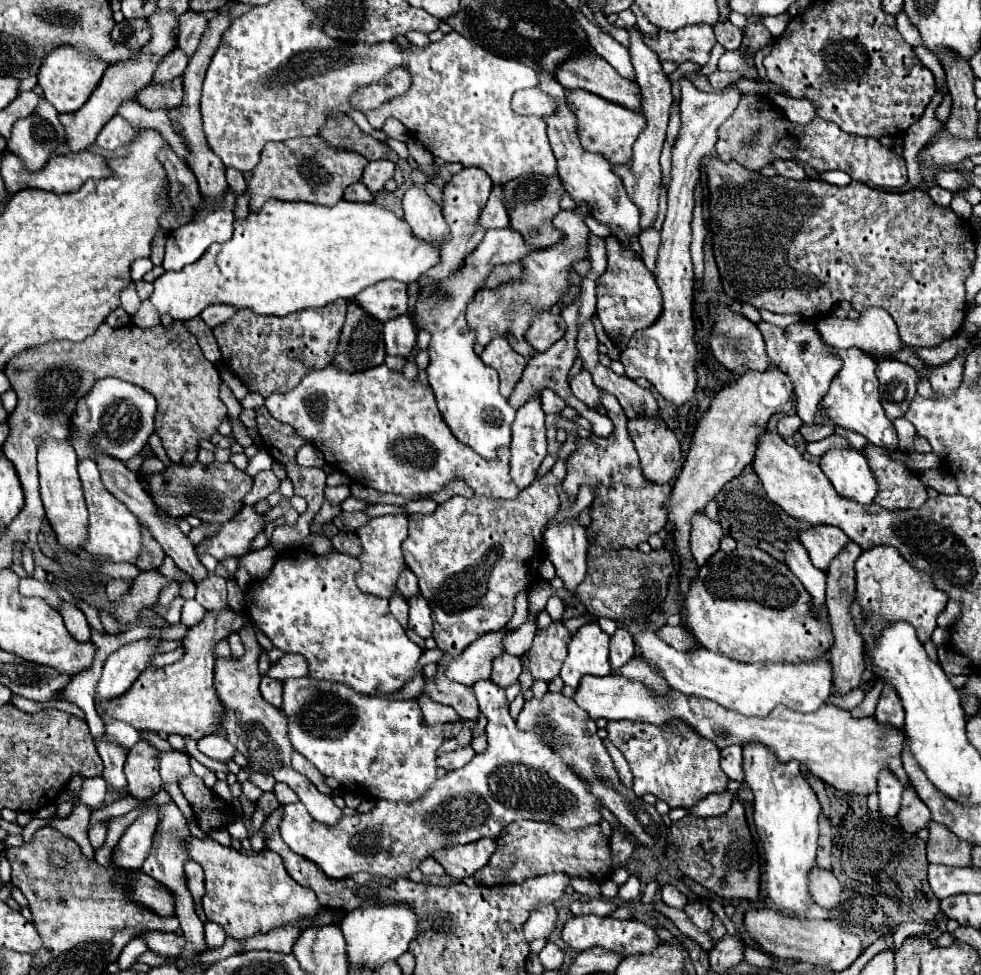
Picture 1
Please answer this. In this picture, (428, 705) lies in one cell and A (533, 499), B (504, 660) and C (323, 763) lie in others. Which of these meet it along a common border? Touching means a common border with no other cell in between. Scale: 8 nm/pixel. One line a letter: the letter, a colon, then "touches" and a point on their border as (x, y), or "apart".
A: touches (442, 704)
B: apart
C: touches (424, 716)

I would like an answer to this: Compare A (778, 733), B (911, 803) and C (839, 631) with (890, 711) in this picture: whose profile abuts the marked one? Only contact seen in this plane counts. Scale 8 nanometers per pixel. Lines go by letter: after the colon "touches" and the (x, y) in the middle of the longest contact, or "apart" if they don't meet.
A: touches (895, 727)
B: apart
C: apart

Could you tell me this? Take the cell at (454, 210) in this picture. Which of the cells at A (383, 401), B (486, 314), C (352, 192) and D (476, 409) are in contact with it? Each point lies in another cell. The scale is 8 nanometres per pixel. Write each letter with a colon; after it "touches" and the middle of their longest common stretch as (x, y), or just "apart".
A: apart
B: apart
C: apart
D: touches (458, 268)

